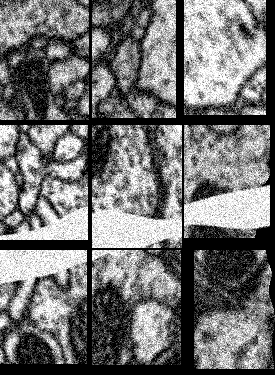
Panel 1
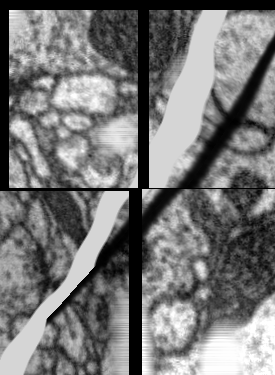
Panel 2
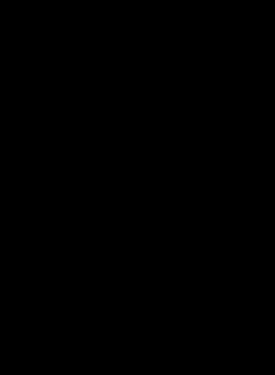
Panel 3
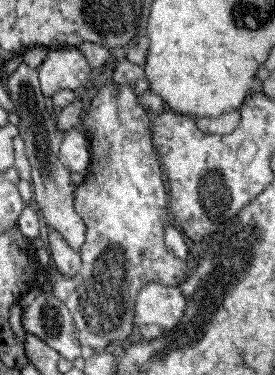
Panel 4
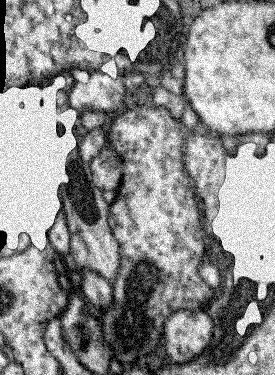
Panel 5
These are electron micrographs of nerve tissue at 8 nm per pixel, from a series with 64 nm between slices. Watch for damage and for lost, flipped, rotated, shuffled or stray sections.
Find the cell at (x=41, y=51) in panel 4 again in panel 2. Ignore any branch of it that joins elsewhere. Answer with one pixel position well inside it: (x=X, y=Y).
(x=45, y=83)

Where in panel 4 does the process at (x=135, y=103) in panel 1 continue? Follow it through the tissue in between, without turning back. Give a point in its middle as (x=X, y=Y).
(x=152, y=101)

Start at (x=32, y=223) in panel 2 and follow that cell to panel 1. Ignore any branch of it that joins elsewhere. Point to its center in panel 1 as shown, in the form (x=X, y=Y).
(x=15, y=219)

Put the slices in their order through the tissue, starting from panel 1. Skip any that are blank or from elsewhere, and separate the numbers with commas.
1, 4, 5, 2

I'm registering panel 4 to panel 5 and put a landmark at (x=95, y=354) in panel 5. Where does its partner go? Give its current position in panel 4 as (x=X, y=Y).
(x=67, y=334)

